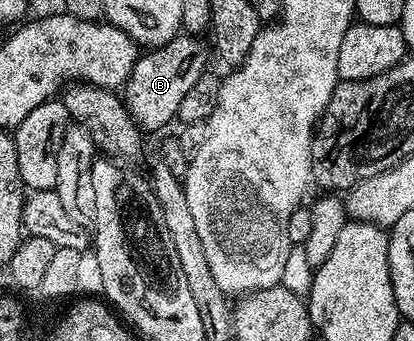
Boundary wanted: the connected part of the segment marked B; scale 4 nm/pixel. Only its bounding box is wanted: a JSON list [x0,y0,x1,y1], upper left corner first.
[124,34,208,132]

